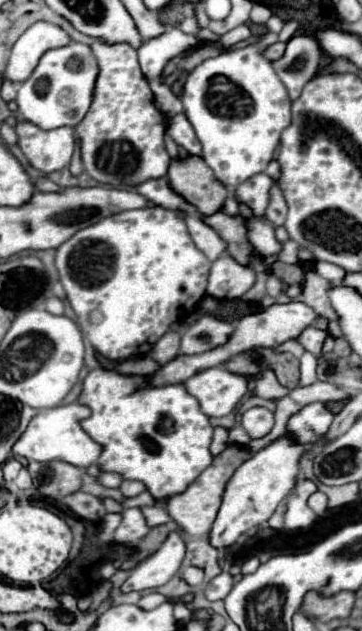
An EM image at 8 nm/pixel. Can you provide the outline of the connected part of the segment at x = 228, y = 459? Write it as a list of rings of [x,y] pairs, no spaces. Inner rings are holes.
[[[229,444],[219,456],[215,456],[213,464],[183,492],[183,494],[177,494],[173,498],[169,498],[169,506],[167,506],[167,512],[171,514],[171,518],[189,534],[189,536],[209,536],[209,530],[215,522],[215,516],[219,512],[219,506],[221,506],[221,496],[225,492],[225,484],[227,480],[233,476],[233,472],[245,462],[251,458],[251,452],[247,446],[237,446],[237,444]]]

